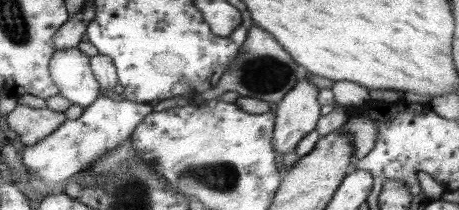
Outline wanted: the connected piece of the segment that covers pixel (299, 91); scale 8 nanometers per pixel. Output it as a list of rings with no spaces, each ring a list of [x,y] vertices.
[[[305,77],[278,102],[273,148],[279,156],[295,152],[297,144],[316,130],[321,117],[319,93]]]

